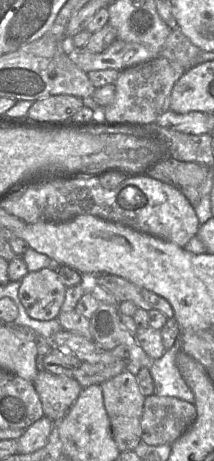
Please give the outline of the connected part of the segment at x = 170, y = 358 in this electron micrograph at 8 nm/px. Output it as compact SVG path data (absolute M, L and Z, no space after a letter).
M178 338L160 358L152 361L150 373L154 381L154 394L176 397L194 404L194 394L176 365L176 355L180 350Z

